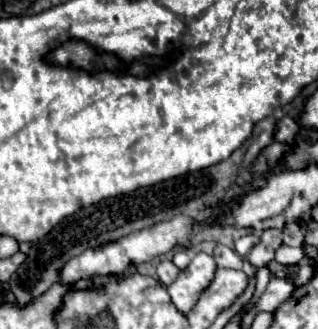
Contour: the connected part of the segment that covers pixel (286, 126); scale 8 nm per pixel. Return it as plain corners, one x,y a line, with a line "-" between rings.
284,116
284,118
280,118
278,124
276,124
274,140
276,140
276,142
288,142
288,140
292,140
292,138
296,136
296,132
298,132
298,124
294,122
294,118

